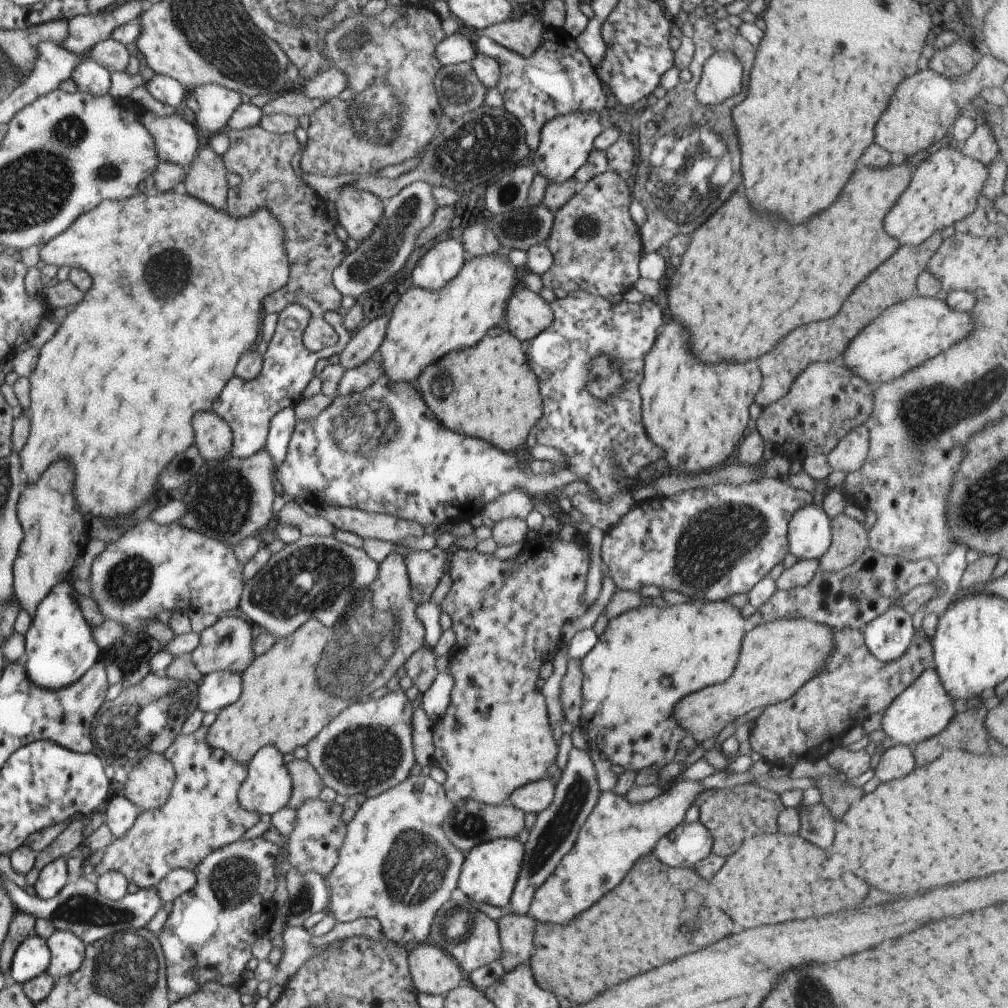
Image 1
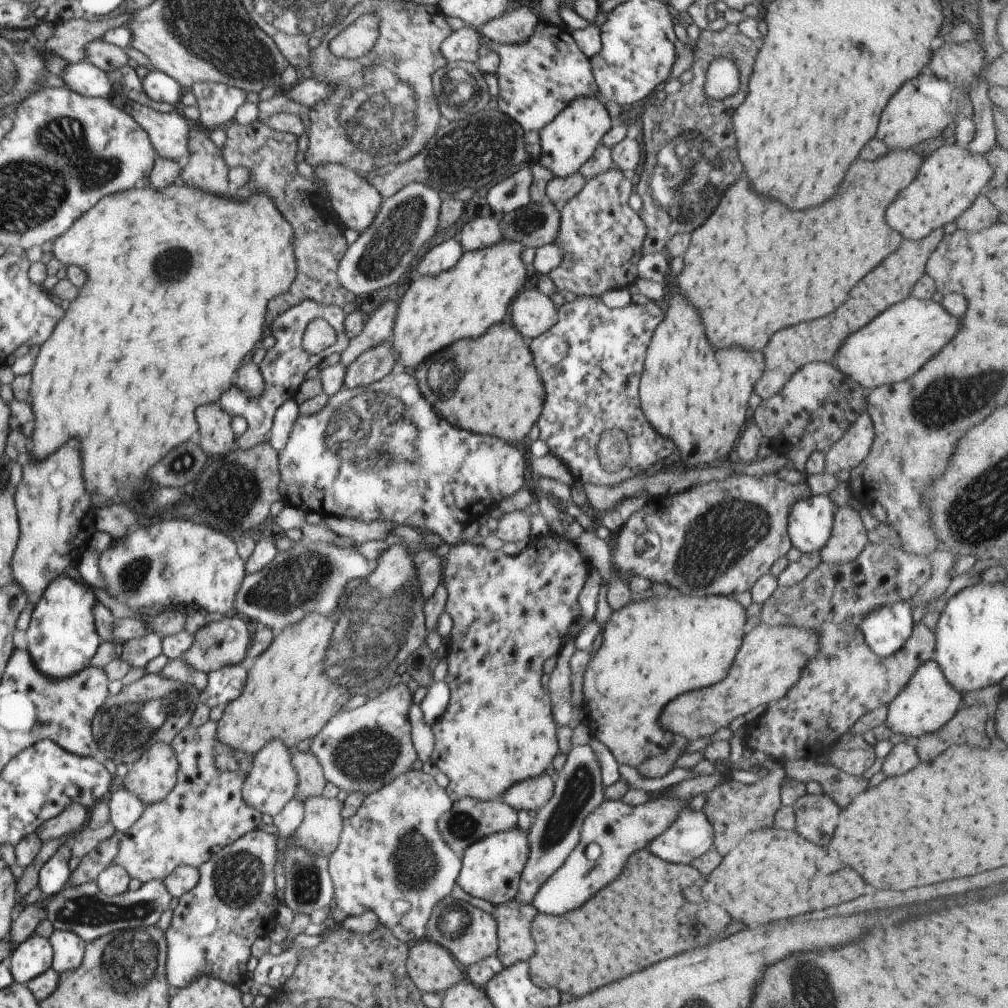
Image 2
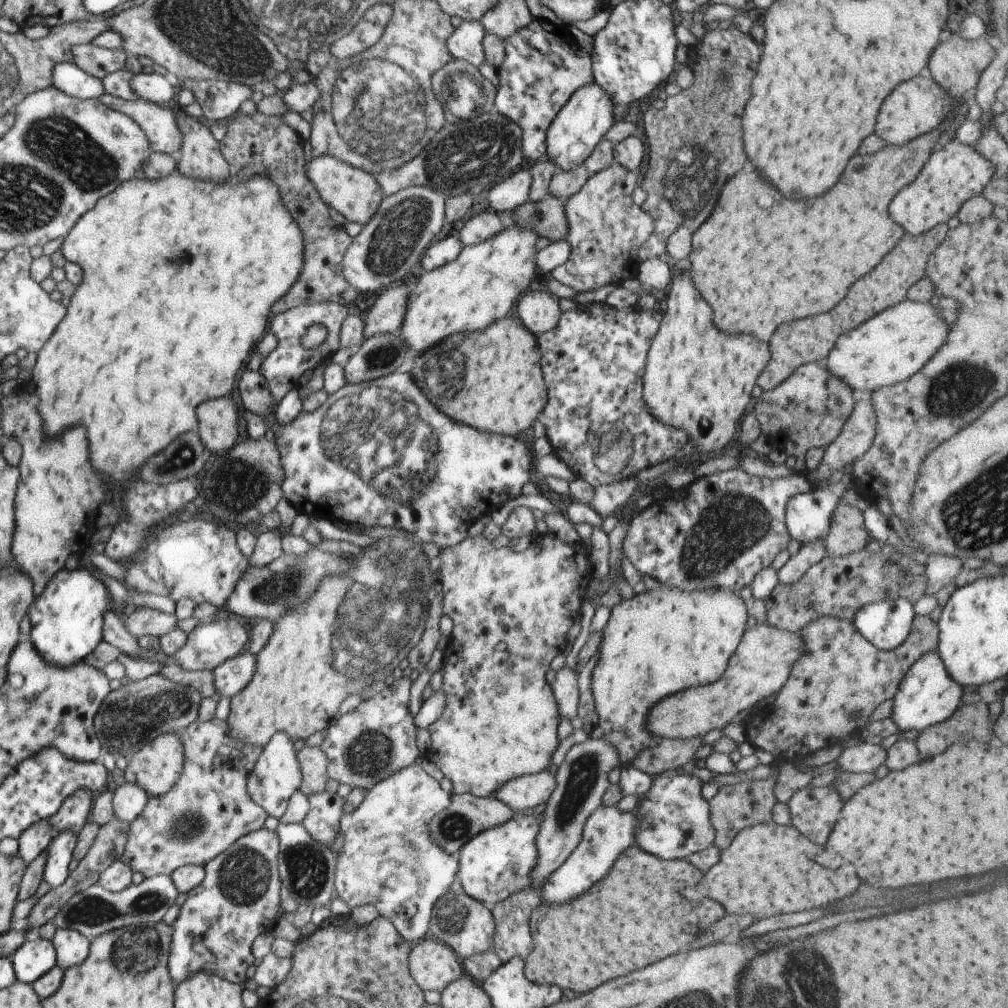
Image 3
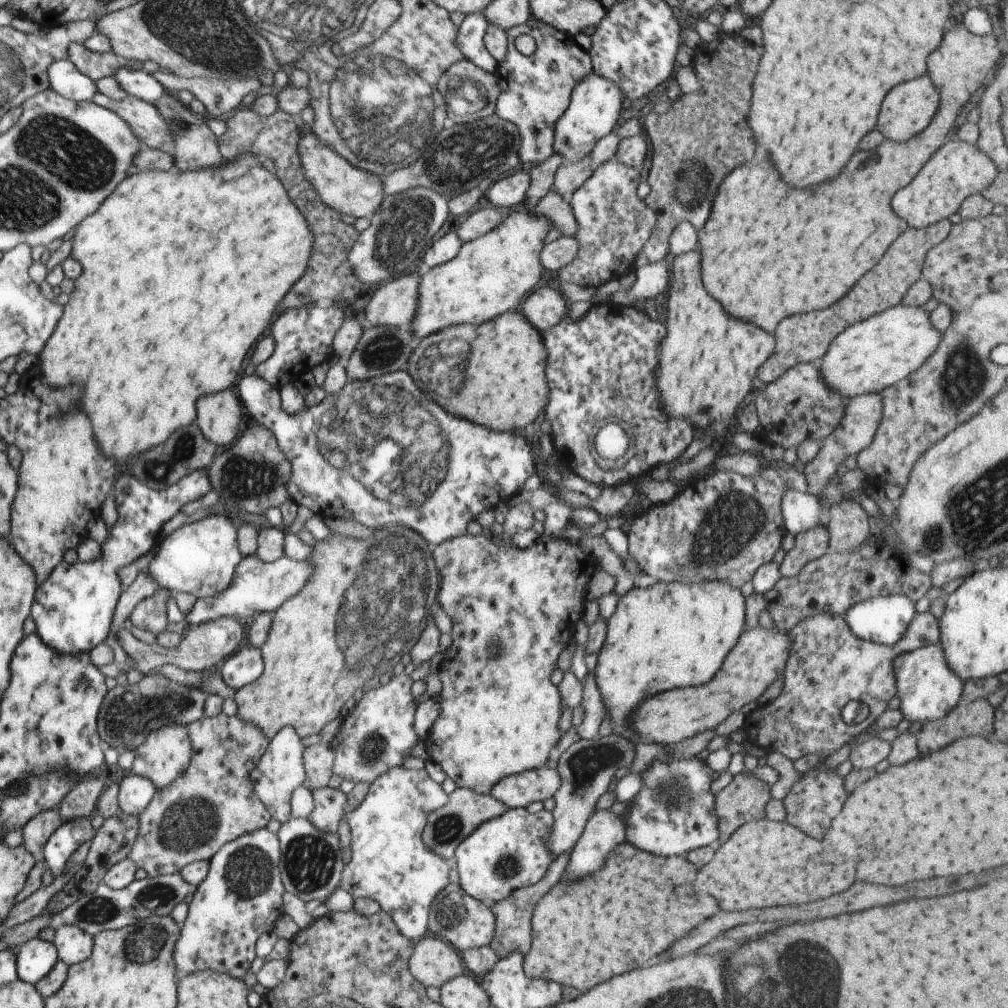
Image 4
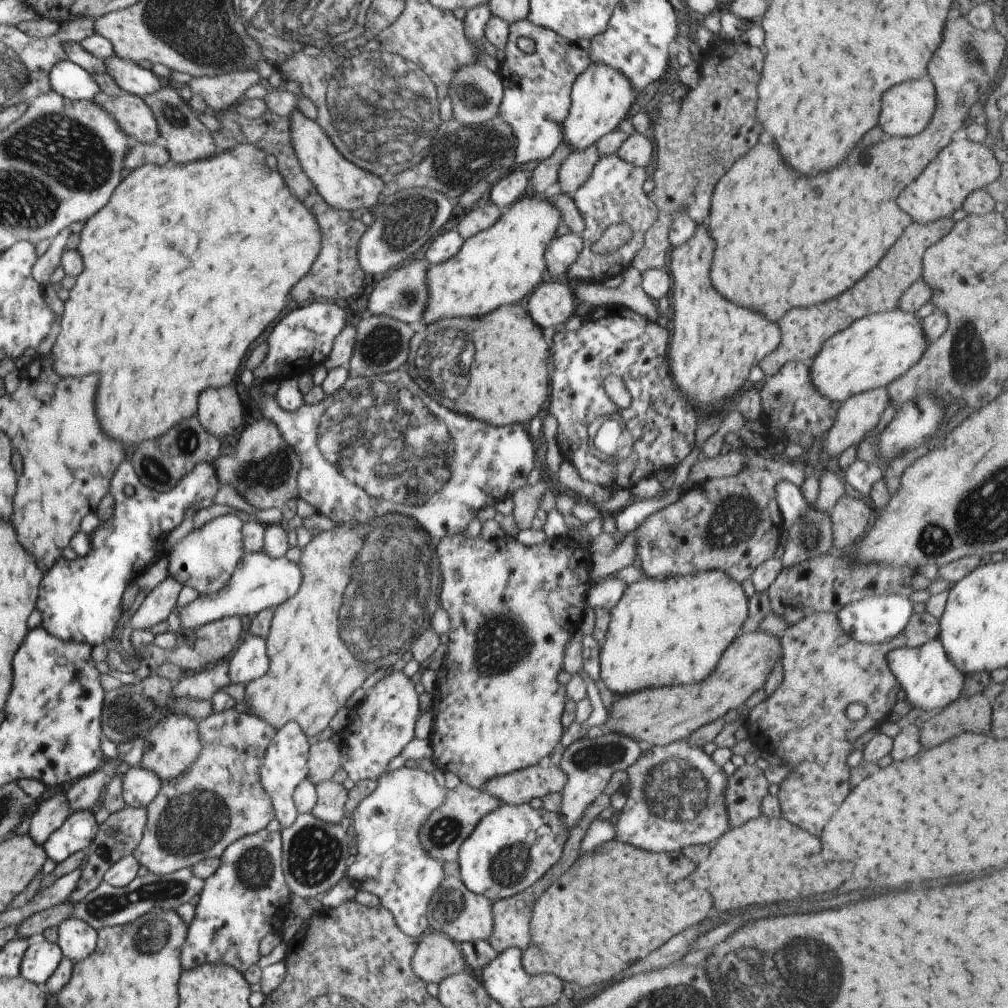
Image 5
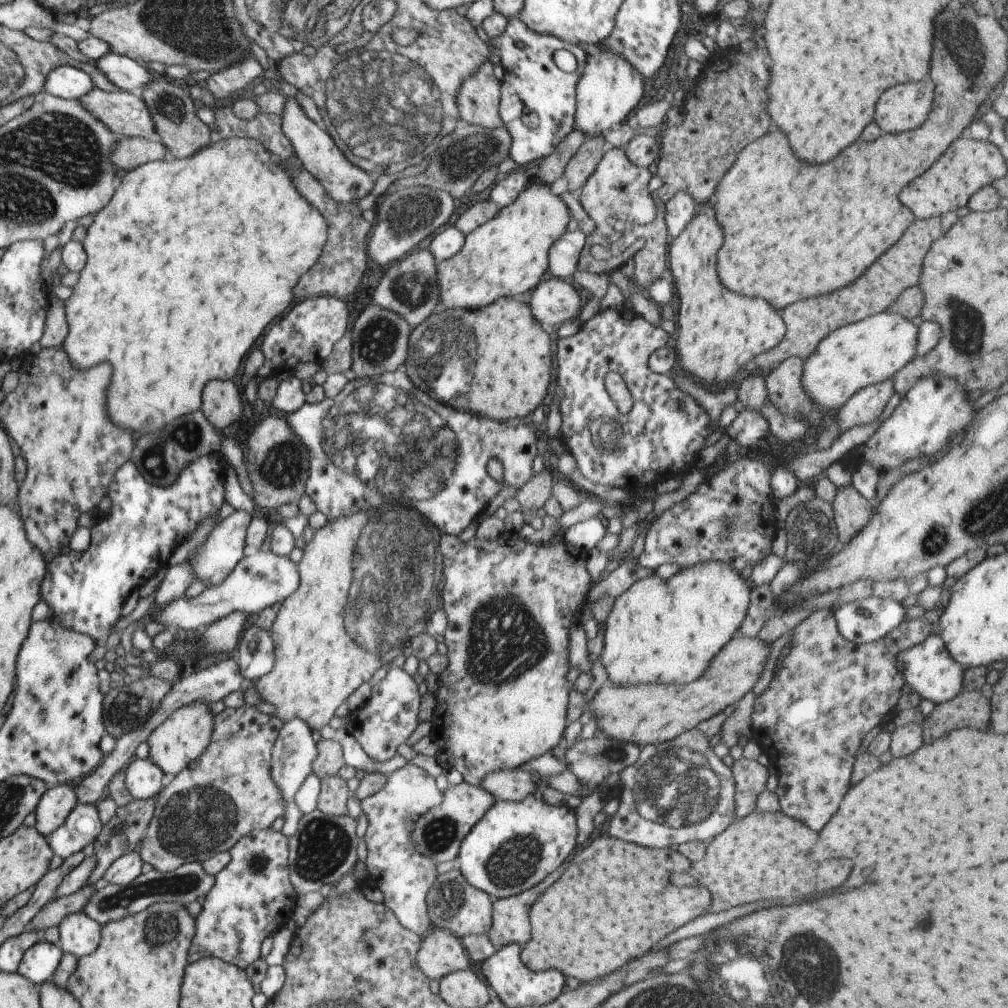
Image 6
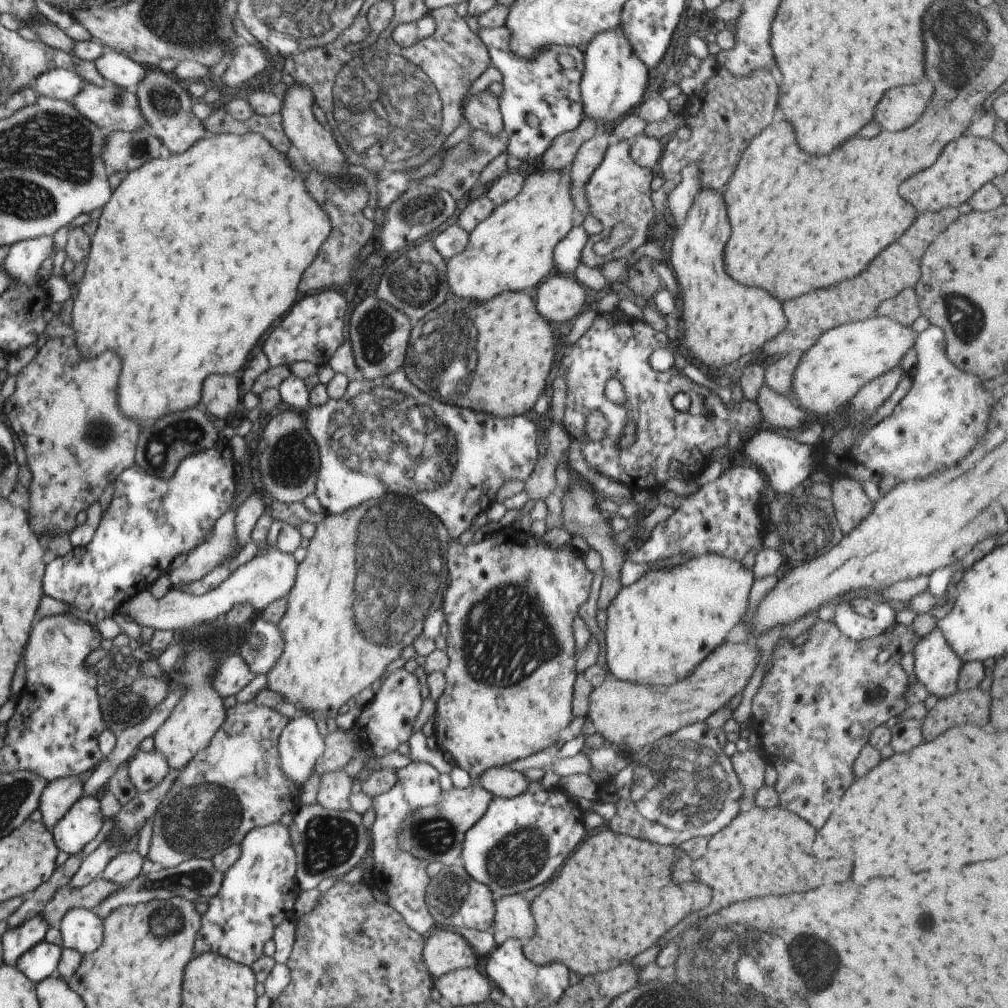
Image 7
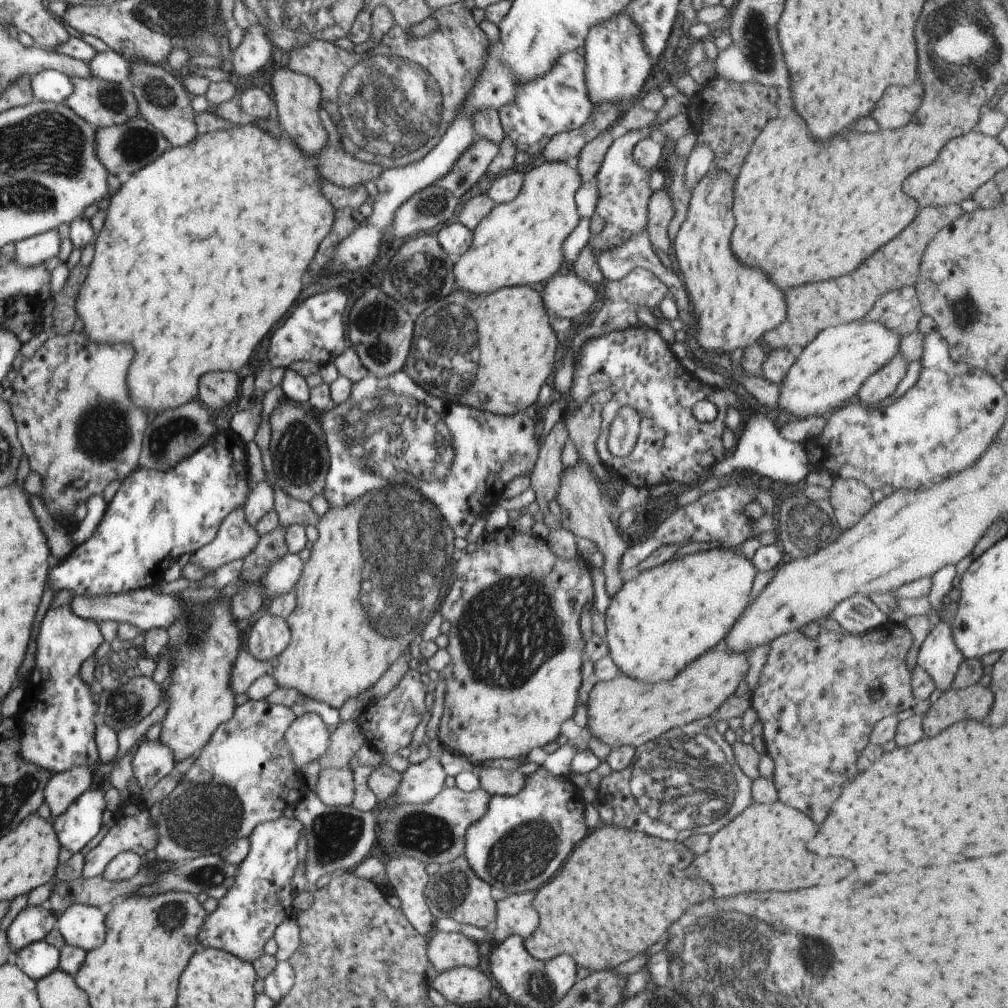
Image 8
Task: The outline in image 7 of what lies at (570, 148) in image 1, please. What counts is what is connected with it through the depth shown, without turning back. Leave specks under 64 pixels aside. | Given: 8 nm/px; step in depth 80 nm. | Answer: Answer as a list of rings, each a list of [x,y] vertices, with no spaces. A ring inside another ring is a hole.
[[[620,27],[610,32],[594,36],[584,53],[585,70],[580,80],[580,102],[584,118],[596,120],[599,125],[618,120],[638,108],[647,97],[649,70],[634,54],[630,42],[622,34]]]

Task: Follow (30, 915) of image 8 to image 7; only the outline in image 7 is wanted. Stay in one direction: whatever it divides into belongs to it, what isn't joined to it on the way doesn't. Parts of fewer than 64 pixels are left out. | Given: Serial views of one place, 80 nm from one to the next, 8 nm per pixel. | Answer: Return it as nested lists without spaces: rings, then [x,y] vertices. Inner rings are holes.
[[[42,915],[22,921],[17,927],[8,929],[1,937],[3,944],[3,959],[7,965],[15,962],[35,944],[45,940],[49,924]]]

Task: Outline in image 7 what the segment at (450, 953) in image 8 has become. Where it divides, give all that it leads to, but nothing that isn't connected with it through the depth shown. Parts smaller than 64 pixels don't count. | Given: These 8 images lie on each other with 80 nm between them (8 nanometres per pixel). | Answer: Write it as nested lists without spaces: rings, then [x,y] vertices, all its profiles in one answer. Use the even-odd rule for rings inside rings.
[[[443,926],[435,927],[426,937],[423,959],[434,978],[459,968],[476,967],[478,962],[471,944],[456,930]]]

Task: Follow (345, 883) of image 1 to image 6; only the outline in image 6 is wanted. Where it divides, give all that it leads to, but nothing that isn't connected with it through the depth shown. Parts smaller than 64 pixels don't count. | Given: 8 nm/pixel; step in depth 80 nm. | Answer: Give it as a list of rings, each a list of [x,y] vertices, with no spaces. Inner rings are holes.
[[[407,763],[392,774],[386,774],[384,788],[360,802],[362,813],[366,814],[368,821],[364,836],[367,858],[363,862],[368,872],[366,876],[376,880],[373,888],[382,892],[384,906],[394,912],[404,928],[420,938],[432,929],[426,897],[438,878],[439,870],[436,871],[434,860],[416,850],[412,830],[422,814],[430,812],[434,805],[440,805],[443,800],[443,793],[438,790],[435,779],[423,769]]]

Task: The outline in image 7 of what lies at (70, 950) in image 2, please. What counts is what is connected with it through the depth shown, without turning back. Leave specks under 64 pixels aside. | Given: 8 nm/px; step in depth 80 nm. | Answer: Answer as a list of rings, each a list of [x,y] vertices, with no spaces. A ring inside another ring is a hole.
[[[82,907],[71,908],[62,917],[59,924],[63,946],[80,952],[82,956],[94,952],[103,943],[103,920],[94,912],[93,909]]]

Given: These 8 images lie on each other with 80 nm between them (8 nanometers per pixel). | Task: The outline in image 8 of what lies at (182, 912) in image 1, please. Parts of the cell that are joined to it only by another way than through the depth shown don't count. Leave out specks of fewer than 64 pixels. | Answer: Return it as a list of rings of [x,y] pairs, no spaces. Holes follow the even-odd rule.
[[[285,815],[276,820],[257,824],[252,834],[248,837],[251,842],[249,855],[238,865],[239,869],[230,887],[229,893],[223,899],[219,899],[218,907],[215,911],[207,914],[200,932],[197,936],[199,948],[217,948],[225,950],[240,960],[252,963],[260,958],[264,952],[264,947],[268,940],[272,939],[278,925],[288,916],[292,910],[292,900],[295,893],[291,887],[291,878],[298,864],[297,855],[298,841],[304,838],[305,824],[296,817],[287,818]]]

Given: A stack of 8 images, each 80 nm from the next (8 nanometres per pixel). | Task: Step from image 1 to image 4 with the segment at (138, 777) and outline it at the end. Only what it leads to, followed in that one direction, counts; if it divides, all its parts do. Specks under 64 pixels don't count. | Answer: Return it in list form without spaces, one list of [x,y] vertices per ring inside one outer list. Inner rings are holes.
[[[182,723],[165,724],[150,732],[146,740],[136,748],[136,756],[131,768],[131,773],[147,776],[157,790],[166,788],[173,783],[188,768],[193,755],[187,726]]]

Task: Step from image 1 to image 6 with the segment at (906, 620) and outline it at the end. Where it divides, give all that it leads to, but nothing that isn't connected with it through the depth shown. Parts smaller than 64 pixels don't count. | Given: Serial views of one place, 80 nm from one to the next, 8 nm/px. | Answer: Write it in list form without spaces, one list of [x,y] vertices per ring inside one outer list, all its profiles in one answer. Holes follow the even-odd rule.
[[[874,596],[844,603],[834,613],[840,634],[860,644],[886,636],[906,619],[906,611],[899,600]]]

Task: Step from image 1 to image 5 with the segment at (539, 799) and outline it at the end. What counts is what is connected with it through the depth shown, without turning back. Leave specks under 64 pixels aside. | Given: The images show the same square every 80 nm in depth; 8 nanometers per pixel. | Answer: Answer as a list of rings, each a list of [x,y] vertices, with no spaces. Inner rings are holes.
[[[534,765],[495,776],[487,780],[484,790],[502,803],[521,805],[532,798],[542,798],[551,792],[562,792],[567,783],[566,773],[555,765],[543,768]]]

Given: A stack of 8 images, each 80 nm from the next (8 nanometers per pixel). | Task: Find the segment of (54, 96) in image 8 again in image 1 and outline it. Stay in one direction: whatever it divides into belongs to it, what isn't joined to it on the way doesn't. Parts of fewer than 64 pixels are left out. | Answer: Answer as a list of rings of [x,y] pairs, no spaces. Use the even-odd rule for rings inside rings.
[[[86,56],[76,65],[70,79],[76,84],[78,91],[94,96],[104,96],[109,94],[110,73],[108,69]]]

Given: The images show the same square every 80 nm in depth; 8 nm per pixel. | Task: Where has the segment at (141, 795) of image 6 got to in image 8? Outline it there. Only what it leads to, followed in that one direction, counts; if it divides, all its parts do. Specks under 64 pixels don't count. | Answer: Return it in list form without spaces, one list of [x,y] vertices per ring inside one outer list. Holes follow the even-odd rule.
[[[160,740],[142,741],[133,752],[133,773],[143,792],[154,788],[174,768],[172,749]]]

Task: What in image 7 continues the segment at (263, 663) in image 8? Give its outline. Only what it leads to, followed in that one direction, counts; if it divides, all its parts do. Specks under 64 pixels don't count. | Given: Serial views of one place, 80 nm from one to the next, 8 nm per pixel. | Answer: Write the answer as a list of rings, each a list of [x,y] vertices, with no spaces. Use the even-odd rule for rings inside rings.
[[[226,654],[221,658],[215,678],[212,678],[212,686],[222,698],[235,696],[251,684],[255,676],[240,654]]]

